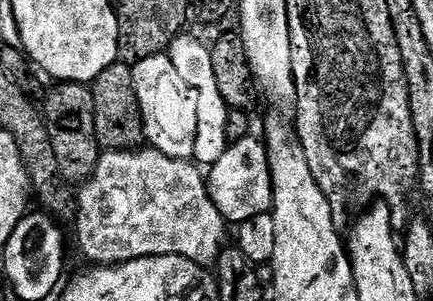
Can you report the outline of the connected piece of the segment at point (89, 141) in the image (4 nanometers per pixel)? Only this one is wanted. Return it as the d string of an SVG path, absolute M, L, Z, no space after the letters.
M61 85L58 88L57 95L50 97L49 108L46 106L43 114L62 180L69 185L81 185L97 170L97 160L103 154L95 129L93 92L85 85Z

